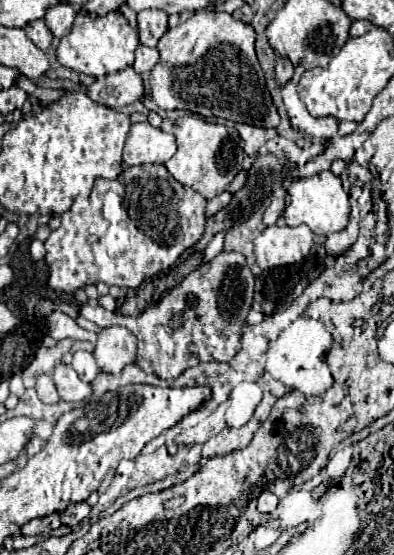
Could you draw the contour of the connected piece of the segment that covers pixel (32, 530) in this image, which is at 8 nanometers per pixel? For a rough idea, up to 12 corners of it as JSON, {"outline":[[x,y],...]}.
{"outline":[[49,516],[30,520],[22,526],[24,536],[38,536],[51,529]]}

